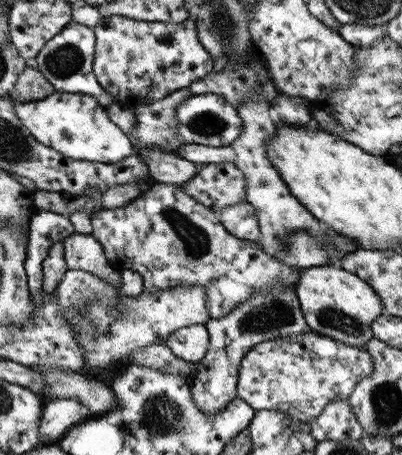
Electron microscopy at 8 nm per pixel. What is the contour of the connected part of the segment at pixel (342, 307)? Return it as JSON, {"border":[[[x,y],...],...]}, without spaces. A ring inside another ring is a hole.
{"border":[[[337,264],[313,266],[300,270],[295,286],[303,315],[313,332],[359,349],[374,337],[371,325],[384,314],[383,302],[371,284],[358,275]]]}

